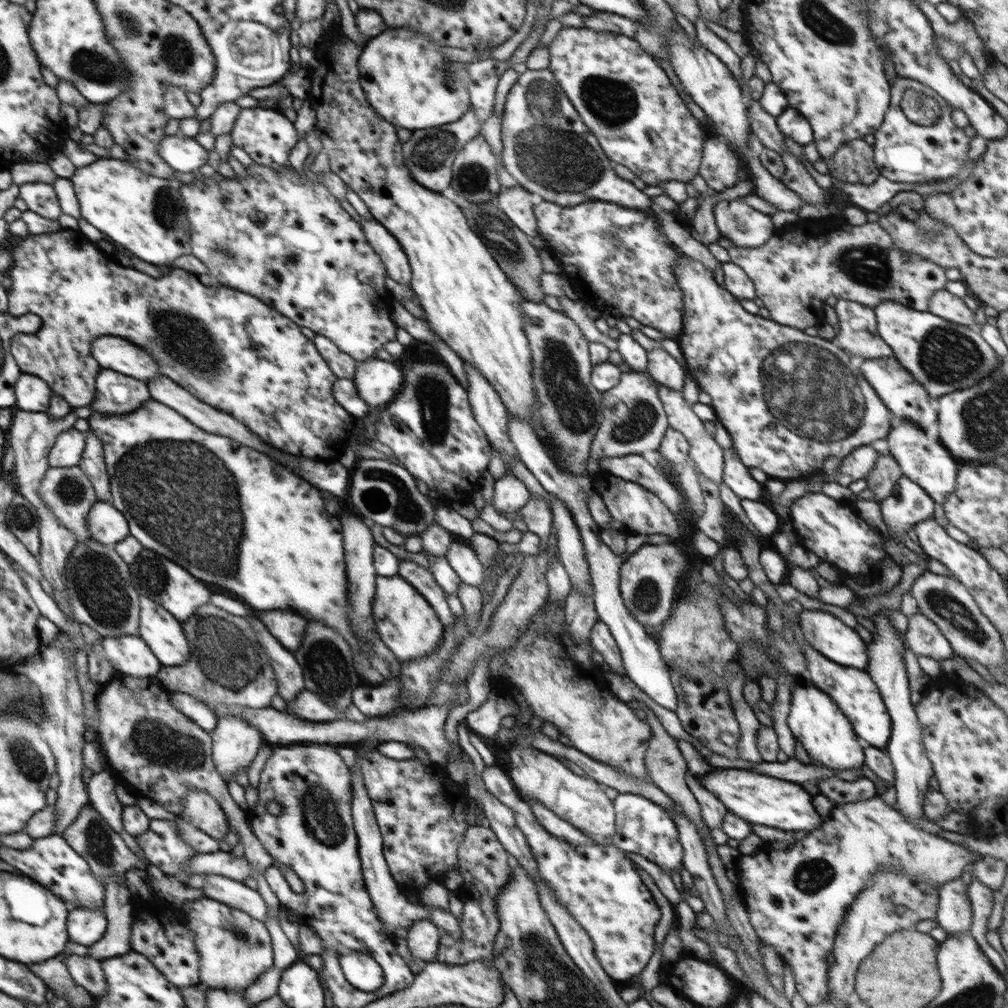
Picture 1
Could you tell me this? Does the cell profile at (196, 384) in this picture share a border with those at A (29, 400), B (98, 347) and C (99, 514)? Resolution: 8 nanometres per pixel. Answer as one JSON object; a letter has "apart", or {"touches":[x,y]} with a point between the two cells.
{"A":{"touches":[41,379]},"B":{"touches":[125,340]},"C":"apart"}

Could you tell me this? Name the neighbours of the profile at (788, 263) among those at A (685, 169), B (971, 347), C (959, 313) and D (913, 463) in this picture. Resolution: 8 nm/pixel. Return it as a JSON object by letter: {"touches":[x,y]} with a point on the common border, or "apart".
{"A":"apart","B":{"touches":[900,304]},"C":{"touches":[931,295]},"D":"apart"}

